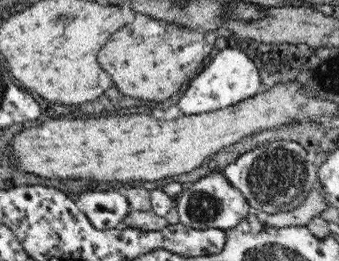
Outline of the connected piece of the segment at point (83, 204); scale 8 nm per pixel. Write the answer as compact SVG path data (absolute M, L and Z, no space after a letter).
M89 190L79 196L79 208L86 214L87 220L97 230L119 228L131 211L124 192Z

